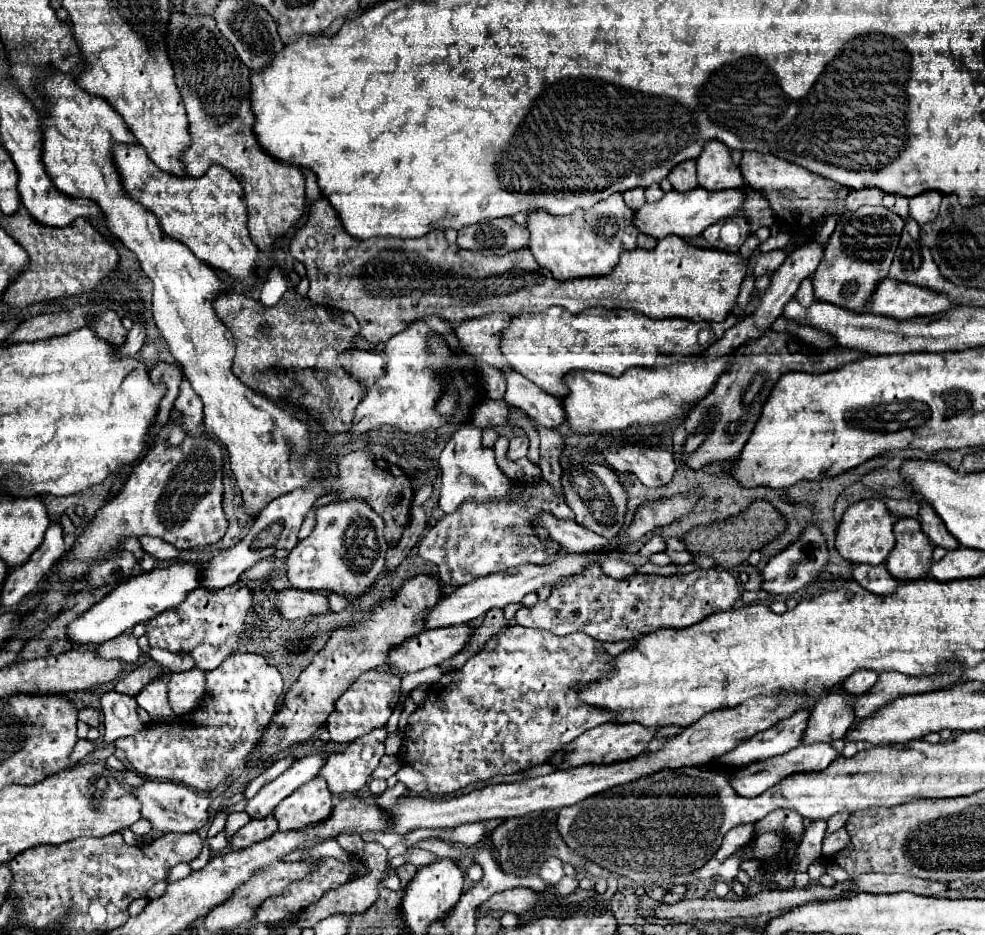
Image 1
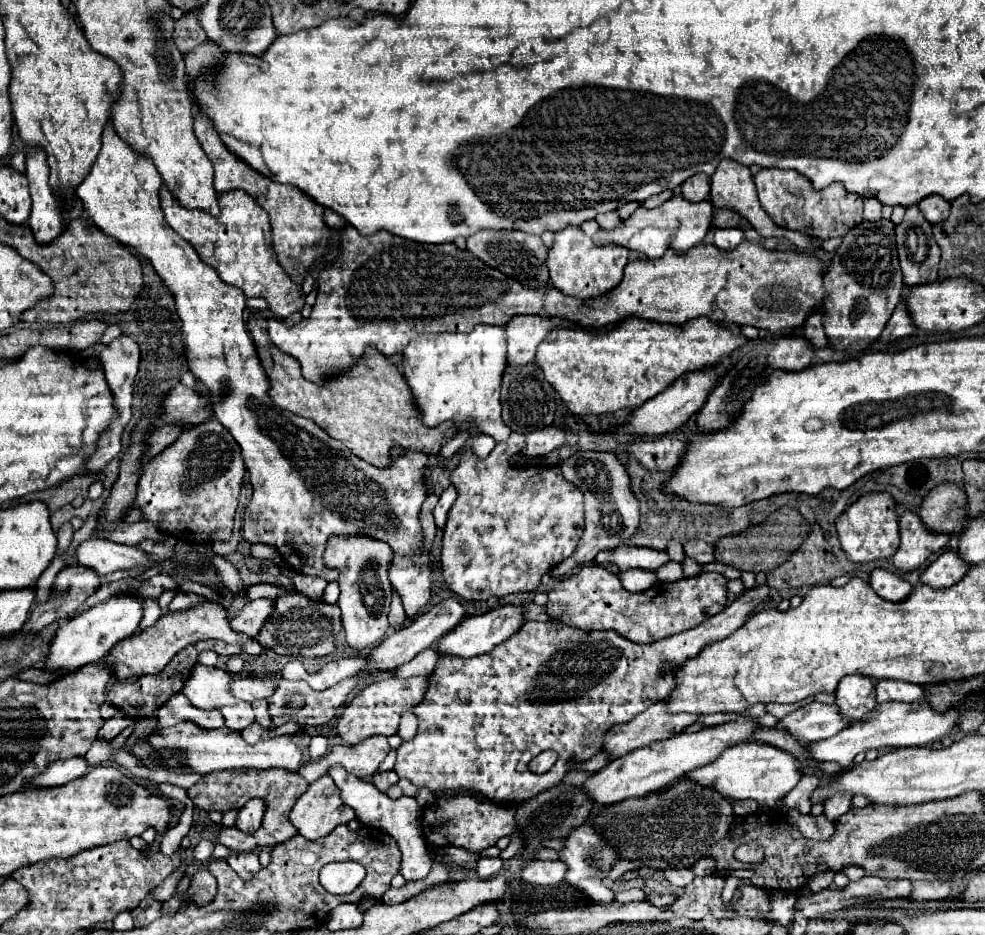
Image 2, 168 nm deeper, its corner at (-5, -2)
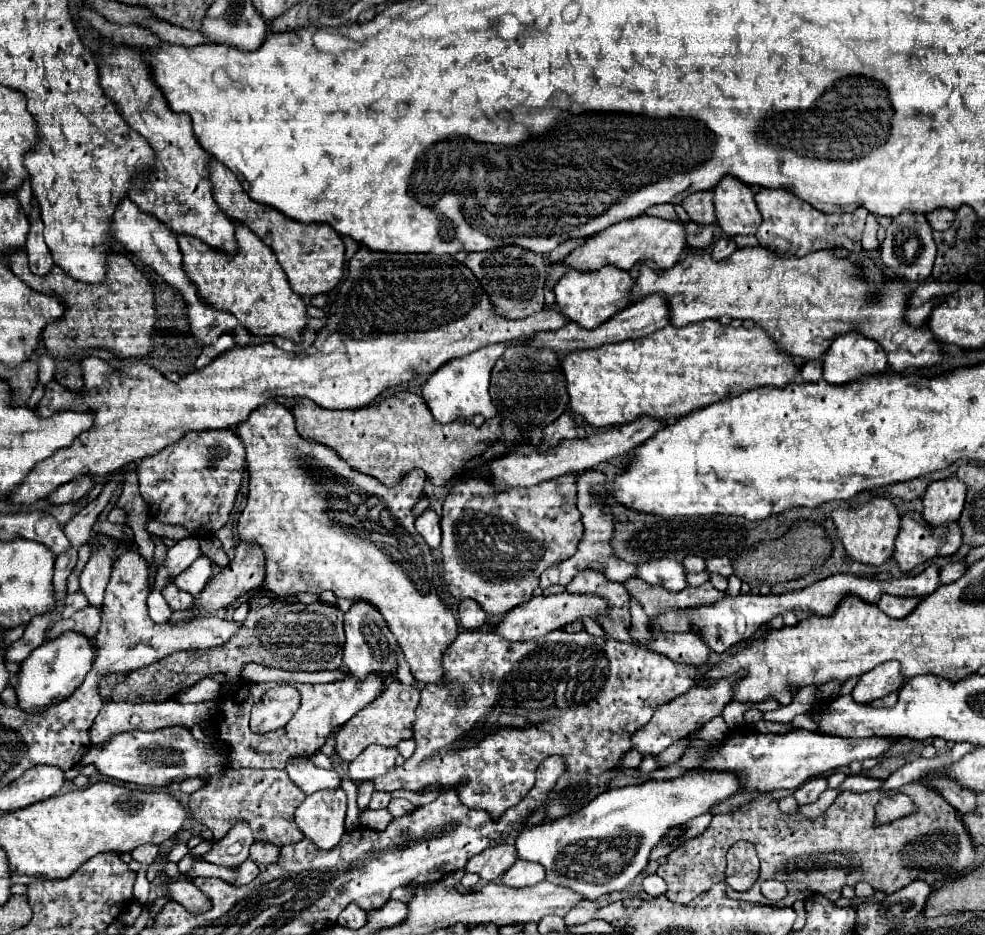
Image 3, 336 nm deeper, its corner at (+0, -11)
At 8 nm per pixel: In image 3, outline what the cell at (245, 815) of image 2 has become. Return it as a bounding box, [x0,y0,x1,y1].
[201,822,253,870]

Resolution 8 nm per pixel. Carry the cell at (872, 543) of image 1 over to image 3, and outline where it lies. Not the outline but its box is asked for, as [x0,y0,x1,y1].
[831,498,901,566]

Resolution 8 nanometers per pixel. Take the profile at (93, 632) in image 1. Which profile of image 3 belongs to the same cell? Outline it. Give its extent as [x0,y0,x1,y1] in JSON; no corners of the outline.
[15,632,95,712]

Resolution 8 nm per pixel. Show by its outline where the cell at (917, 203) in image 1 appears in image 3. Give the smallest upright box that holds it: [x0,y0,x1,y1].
[927,210,955,230]

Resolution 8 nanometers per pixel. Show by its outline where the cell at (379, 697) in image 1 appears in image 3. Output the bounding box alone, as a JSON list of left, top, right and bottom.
[335,680,419,762]

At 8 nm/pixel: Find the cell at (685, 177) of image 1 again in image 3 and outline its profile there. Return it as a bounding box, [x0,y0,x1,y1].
[683,192,715,226]

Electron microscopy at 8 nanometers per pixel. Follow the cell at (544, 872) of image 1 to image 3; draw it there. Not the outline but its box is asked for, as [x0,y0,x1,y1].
[503,860,545,888]

